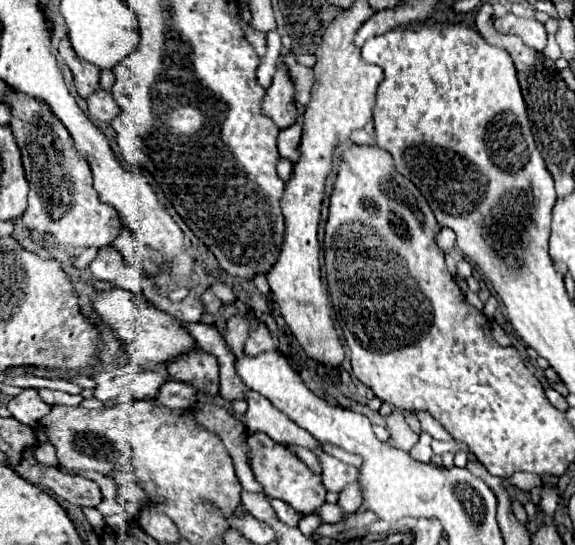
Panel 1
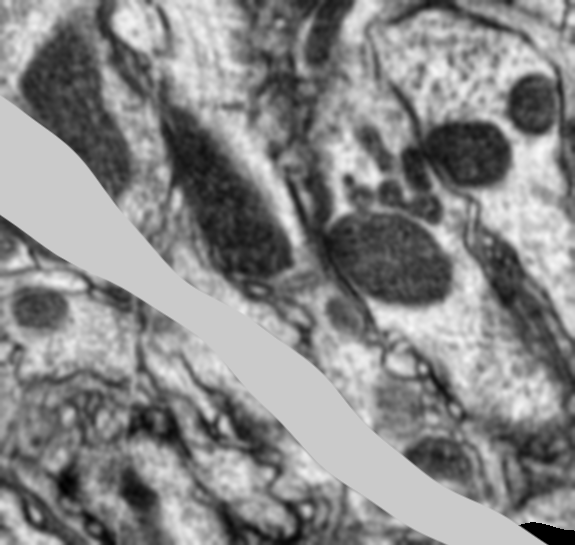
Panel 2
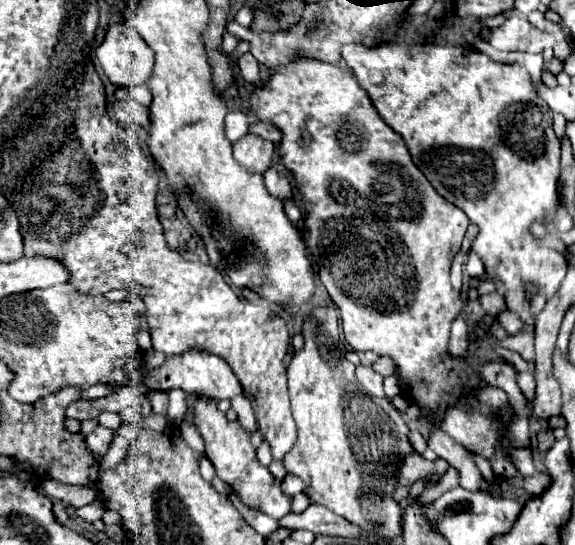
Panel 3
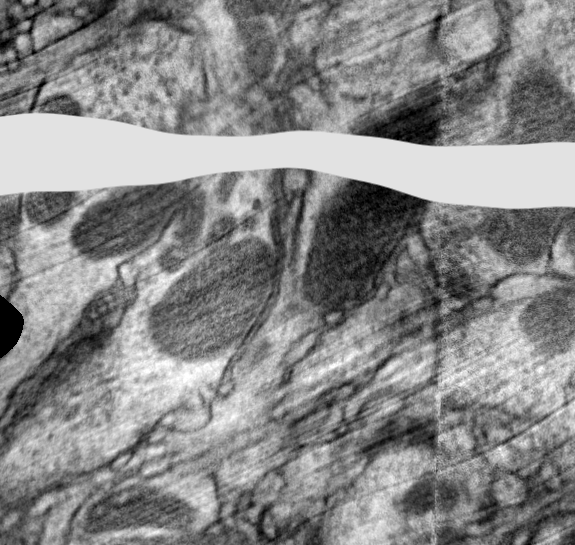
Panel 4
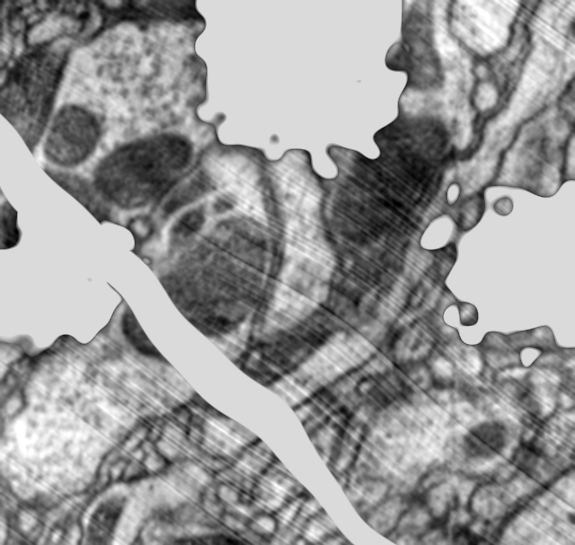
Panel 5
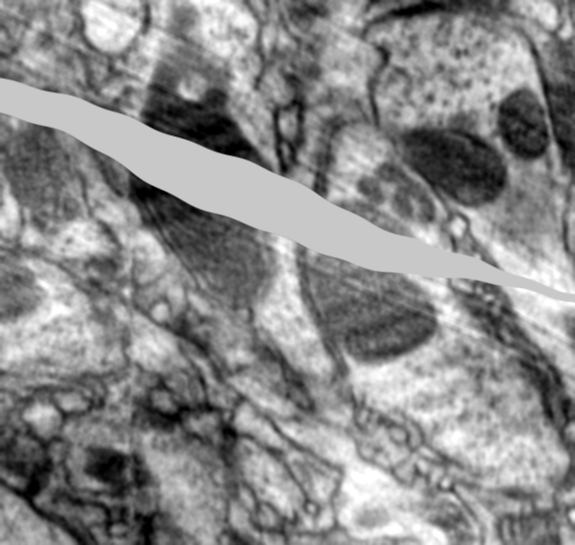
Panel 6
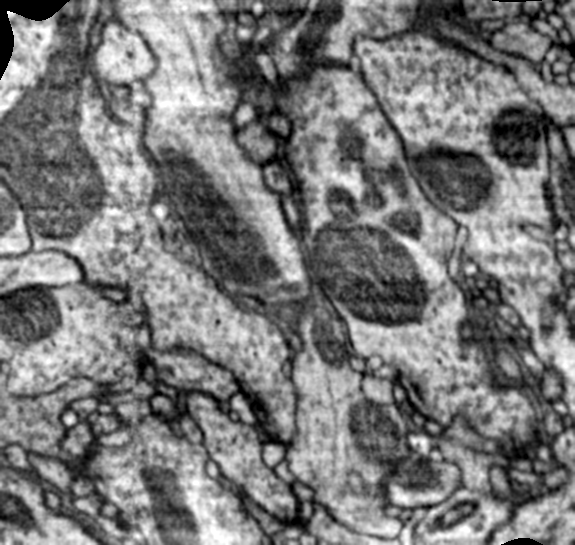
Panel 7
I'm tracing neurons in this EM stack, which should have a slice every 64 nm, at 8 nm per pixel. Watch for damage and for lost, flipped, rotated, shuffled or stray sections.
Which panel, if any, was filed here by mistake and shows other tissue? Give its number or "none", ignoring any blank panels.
none

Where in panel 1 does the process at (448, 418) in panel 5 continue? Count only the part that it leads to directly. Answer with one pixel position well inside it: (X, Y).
(185, 473)

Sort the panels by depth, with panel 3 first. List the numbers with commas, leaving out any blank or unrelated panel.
3, 7, 2, 4, 6, 1, 5

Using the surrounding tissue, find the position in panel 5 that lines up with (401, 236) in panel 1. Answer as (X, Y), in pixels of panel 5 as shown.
(188, 230)

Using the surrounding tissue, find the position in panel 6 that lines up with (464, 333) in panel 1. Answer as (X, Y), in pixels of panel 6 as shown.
(468, 334)

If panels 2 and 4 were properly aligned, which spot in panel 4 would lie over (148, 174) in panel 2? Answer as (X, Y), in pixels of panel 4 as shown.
(452, 228)

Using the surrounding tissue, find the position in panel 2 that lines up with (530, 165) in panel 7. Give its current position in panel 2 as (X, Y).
(543, 129)

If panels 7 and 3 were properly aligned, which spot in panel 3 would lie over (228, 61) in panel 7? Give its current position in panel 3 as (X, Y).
(220, 64)

